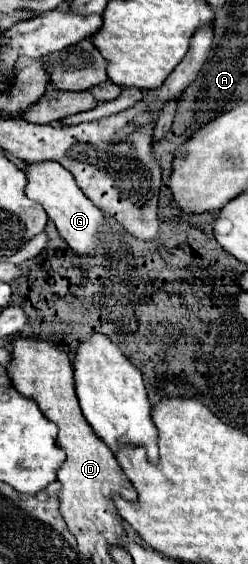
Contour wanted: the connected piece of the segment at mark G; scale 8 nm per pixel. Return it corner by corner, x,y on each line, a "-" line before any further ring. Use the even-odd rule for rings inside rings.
42,162
42,164
28,164
26,168
28,186
26,194
44,206
48,218
56,224
60,236
68,242
68,246
80,256
98,256
98,234
100,228
106,224
104,212
100,212
78,188
74,176
58,166
56,162

